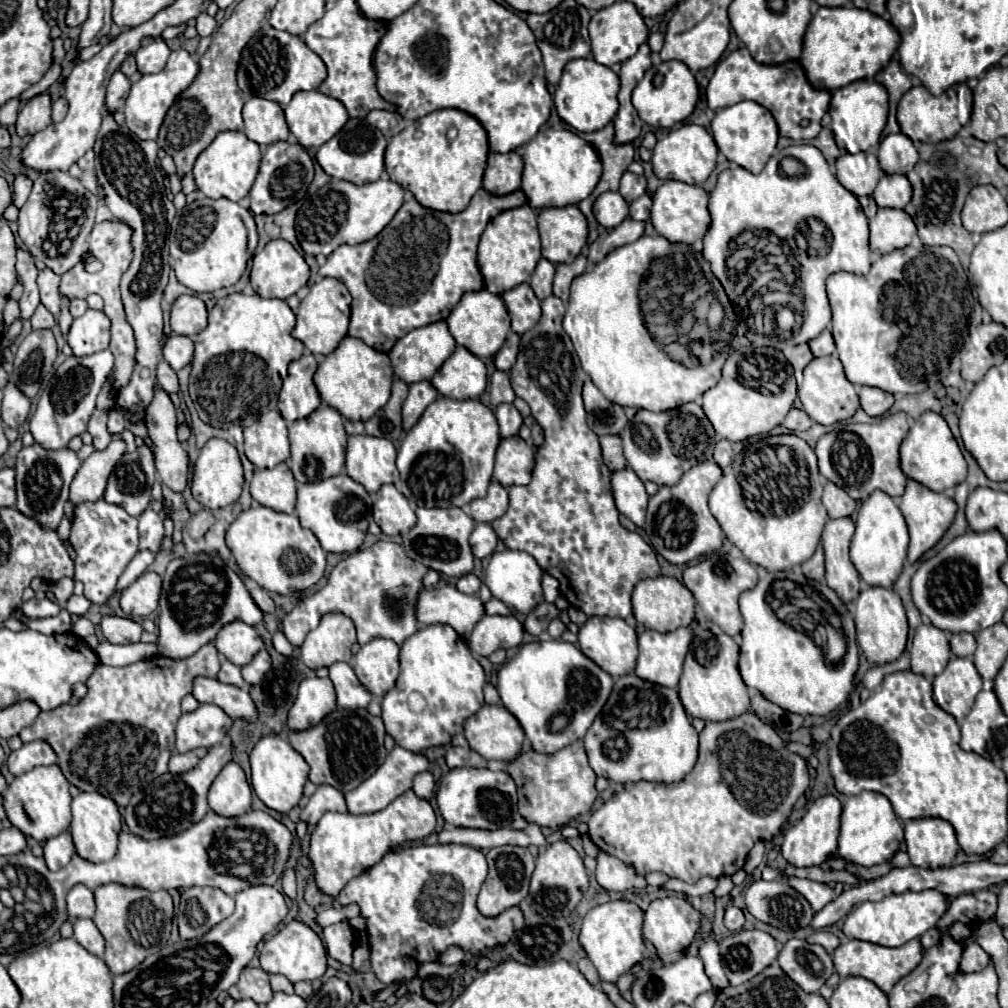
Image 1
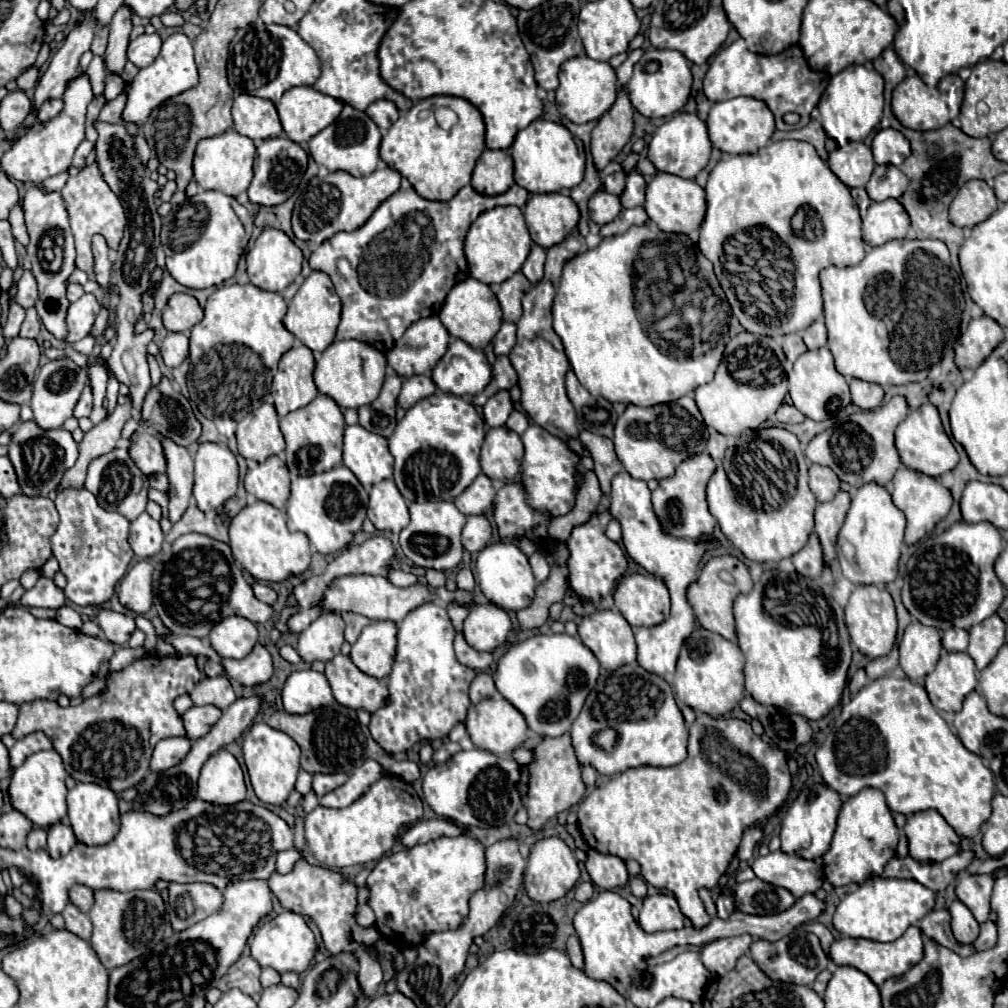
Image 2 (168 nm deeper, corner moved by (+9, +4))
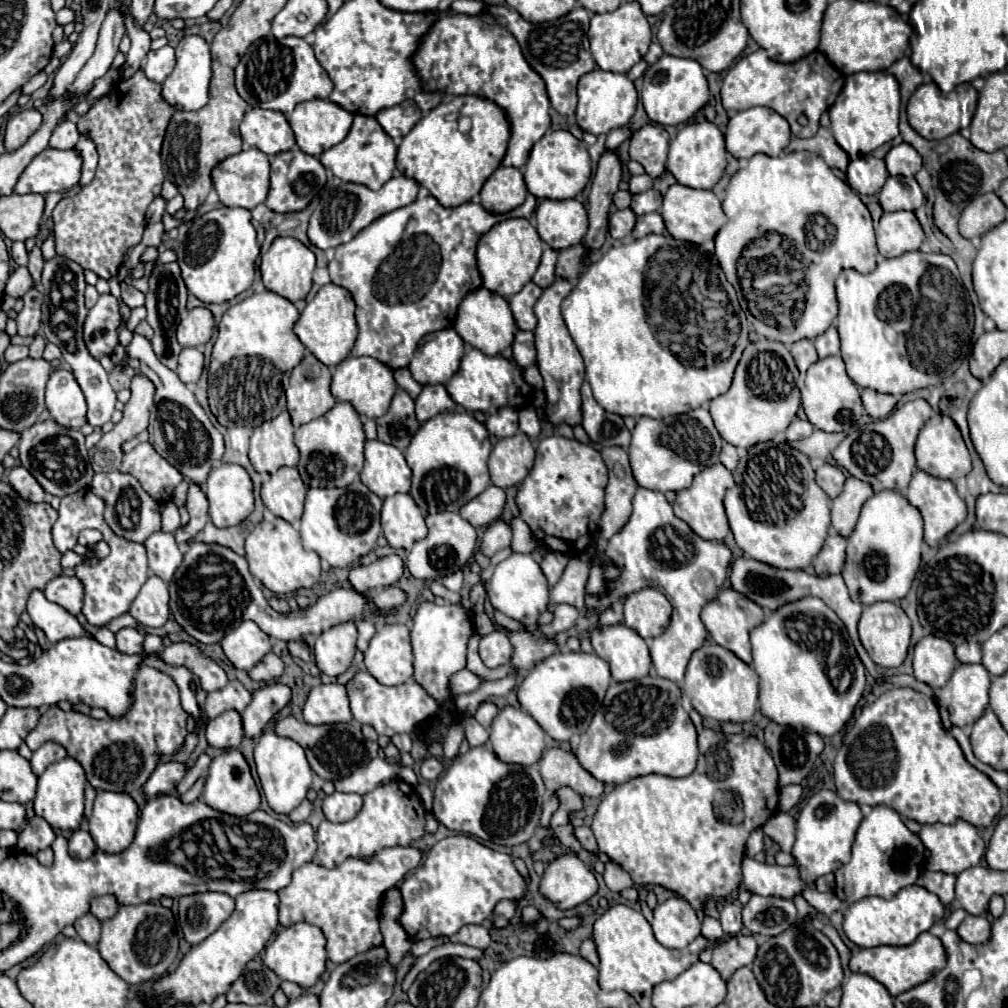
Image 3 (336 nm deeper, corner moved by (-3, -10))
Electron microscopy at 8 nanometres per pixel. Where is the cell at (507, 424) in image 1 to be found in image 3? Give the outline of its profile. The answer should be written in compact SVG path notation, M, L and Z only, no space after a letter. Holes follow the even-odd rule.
M501 408L499 412L495 412L493 416L487 418L485 426L493 436L507 438L507 436L515 436L519 432L517 418L519 418L517 408Z

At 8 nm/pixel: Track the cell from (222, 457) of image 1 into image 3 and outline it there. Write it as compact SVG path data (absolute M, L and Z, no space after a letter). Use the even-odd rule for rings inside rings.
M217 464L205 482L209 516L217 528L235 526L253 512L253 484L239 464Z

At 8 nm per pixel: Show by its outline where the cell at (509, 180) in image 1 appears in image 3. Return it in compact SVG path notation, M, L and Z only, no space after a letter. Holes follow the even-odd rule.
M499 166L483 184L481 206L487 212L507 214L521 206L527 196L527 186L521 170Z

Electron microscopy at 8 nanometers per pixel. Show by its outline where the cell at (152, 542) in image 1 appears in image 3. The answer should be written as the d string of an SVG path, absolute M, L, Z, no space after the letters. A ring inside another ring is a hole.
M155 532L145 540L145 548L147 548L147 558L149 558L149 568L155 576L159 576L161 580L169 582L173 572L177 570L177 566L183 560L183 554L173 538L173 534L167 532Z

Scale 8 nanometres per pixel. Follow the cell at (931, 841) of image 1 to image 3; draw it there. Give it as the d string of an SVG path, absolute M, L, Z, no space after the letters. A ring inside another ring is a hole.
M957 820L955 824L923 826L919 838L931 852L927 870L935 872L959 874L967 868L977 866L985 852L977 828L963 820Z

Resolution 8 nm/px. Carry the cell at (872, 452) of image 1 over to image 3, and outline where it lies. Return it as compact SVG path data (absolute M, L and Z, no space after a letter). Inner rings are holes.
M925 400L907 402L901 408L893 410L889 418L871 422L861 430L851 432L833 450L833 460L853 478L867 482L873 488L873 492L881 492L881 490L903 492L909 486L913 470L917 468L913 456L913 444L917 440L921 426L929 420L929 416L931 416L931 406Z

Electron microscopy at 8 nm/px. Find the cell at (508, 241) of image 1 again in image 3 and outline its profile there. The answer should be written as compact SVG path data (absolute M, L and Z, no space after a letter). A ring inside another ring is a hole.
M507 218L495 224L485 236L481 236L477 246L477 266L483 278L483 286L491 292L497 292L503 298L509 298L533 278L541 262L543 240L537 230L525 218Z

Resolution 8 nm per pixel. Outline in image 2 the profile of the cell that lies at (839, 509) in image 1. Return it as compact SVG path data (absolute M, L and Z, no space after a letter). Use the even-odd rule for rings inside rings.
M811 464L809 466L809 488L813 490L813 494L817 496L819 502L827 502L839 492L841 482L839 482L837 474L833 474L833 470L829 470L829 466Z

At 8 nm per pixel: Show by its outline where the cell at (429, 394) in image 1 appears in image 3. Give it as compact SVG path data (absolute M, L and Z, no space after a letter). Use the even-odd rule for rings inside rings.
M443 384L423 386L421 394L415 400L415 414L417 414L419 422L425 422L425 420L429 420L441 412L451 412L455 408L457 408L457 404L447 394Z

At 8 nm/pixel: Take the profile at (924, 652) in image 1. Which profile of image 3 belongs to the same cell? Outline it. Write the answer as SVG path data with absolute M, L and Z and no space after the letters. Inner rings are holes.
M925 636L913 648L913 676L931 688L945 686L955 664L957 658L949 640Z

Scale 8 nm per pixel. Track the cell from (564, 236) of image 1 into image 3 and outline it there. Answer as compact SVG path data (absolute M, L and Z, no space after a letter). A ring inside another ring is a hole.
M541 200L535 220L541 240L557 252L579 244L587 232L587 210L579 200Z

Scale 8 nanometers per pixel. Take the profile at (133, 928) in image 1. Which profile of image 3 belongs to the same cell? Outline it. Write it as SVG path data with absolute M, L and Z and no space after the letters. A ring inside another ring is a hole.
M147 902L139 906L119 906L117 914L101 926L97 950L119 978L131 986L137 986L151 978L163 976L169 970L177 956L177 944L179 940L173 912L159 902Z

